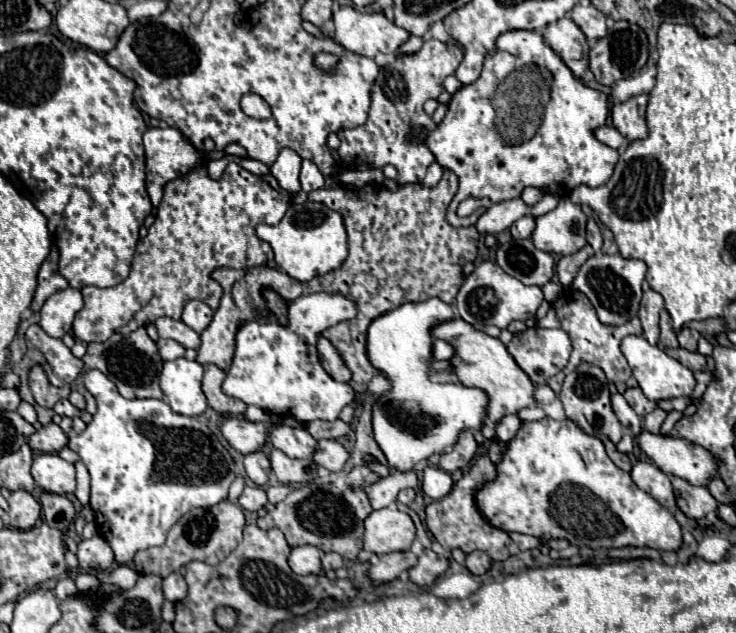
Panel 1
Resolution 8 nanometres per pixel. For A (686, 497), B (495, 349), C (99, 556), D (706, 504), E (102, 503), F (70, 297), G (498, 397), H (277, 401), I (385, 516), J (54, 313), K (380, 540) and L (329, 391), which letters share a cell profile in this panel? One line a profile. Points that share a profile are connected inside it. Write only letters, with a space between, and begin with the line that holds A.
A D
B G
C
E
F J
H L
I K

